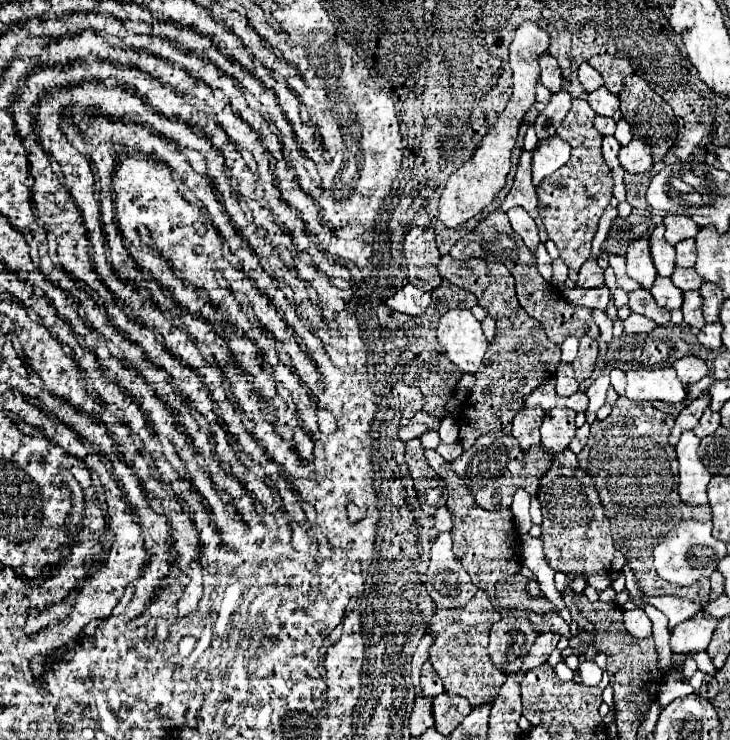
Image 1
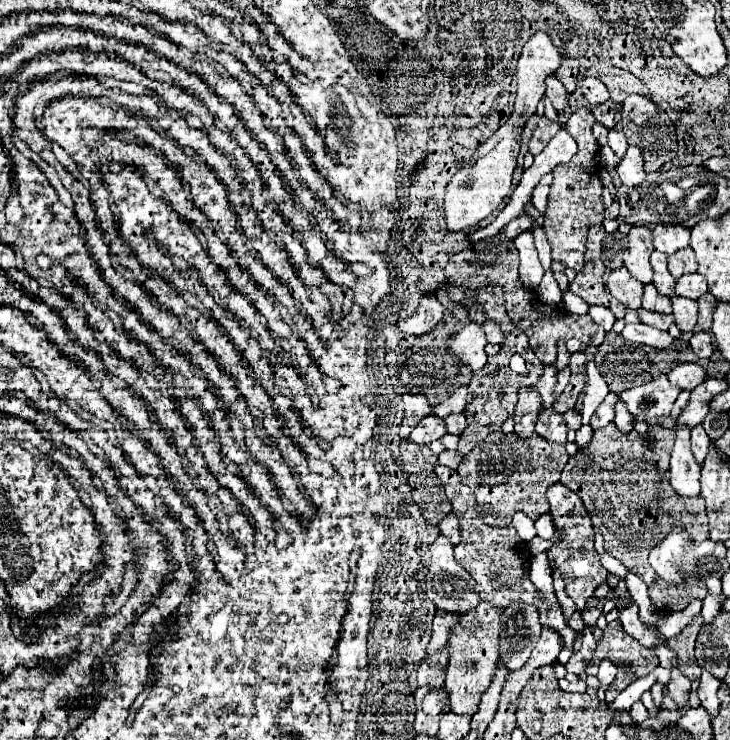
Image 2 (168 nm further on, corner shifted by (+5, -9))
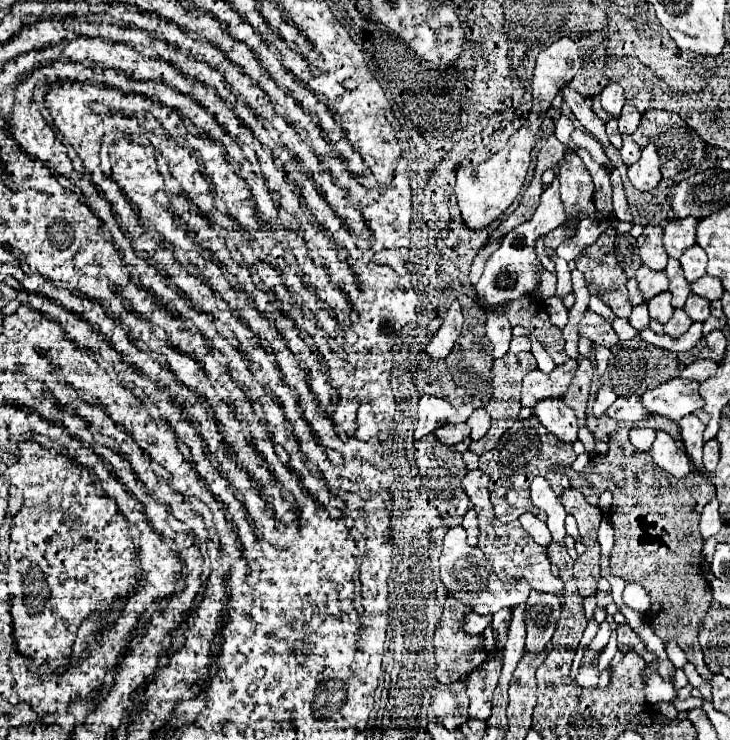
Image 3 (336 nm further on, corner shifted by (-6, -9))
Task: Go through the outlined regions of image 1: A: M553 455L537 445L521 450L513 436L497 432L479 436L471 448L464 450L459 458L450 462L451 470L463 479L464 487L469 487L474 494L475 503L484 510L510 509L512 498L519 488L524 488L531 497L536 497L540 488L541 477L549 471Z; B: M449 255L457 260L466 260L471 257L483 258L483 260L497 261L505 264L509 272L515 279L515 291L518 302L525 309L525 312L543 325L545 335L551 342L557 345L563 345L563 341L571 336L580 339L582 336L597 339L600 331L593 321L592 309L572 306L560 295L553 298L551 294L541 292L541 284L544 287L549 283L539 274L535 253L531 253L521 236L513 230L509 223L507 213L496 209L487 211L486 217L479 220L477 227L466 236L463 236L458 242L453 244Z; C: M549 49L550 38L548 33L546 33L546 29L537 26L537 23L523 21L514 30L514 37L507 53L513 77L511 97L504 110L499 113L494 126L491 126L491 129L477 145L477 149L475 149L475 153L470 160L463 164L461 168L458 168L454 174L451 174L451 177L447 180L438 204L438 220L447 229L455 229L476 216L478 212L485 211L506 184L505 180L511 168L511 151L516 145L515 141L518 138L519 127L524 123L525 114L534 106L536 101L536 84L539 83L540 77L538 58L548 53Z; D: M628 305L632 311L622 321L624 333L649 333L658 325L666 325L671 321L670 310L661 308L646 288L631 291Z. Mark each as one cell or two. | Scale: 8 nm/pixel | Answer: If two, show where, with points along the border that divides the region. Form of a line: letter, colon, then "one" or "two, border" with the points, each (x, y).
A: one
B: one
C: one
D: two, border (631, 311), (648, 317), (657, 325)

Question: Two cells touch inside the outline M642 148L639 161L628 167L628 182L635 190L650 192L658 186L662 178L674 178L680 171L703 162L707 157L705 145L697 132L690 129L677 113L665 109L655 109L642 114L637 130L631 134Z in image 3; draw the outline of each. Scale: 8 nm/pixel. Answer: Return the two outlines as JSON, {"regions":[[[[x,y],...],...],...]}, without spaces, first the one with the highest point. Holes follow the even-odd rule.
{"regions":[[[[655,109],[646,111],[642,114],[641,121],[637,130],[631,134],[641,148],[645,148],[648,144],[654,144],[658,149],[659,158],[661,160],[661,174],[662,178],[674,178],[680,171],[687,170],[690,167],[703,162],[707,157],[705,153],[705,145],[701,141],[701,137],[697,132],[690,129],[689,125],[685,123],[677,113],[667,111],[665,109]]],[[[654,144],[642,148],[639,161],[628,167],[628,182],[635,190],[650,192],[662,179],[661,160]]]]}

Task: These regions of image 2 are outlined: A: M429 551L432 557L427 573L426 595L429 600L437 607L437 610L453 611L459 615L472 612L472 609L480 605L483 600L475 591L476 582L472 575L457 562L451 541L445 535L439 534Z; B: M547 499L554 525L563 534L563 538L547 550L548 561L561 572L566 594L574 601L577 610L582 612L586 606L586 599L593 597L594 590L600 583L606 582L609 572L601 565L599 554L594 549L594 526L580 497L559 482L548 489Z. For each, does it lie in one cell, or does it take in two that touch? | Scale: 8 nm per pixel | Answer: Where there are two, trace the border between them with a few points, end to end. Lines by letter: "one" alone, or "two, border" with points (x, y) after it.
A: one
B: one

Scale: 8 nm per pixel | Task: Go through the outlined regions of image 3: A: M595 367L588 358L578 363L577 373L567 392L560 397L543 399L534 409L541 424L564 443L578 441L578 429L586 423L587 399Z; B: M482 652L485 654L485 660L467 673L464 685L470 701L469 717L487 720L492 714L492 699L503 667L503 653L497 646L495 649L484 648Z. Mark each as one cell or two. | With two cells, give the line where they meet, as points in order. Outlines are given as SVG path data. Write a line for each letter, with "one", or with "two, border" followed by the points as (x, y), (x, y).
A: two, border (562, 398), (573, 410), (579, 426)
B: one

